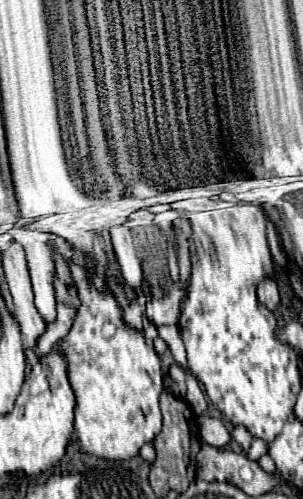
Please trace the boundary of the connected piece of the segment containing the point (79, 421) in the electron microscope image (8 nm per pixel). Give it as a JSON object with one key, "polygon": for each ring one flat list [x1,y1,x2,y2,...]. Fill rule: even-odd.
{"polygon":[[55,237,53,243,69,263,81,299,71,331,59,343,59,349,67,361,69,385,75,393,73,441,81,453,109,461,127,461,139,455,139,449,145,443,151,443,161,431,161,359,145,341,141,331,125,325,117,299,113,295,101,295,93,289,87,269,73,263,69,243,61,237]]}

